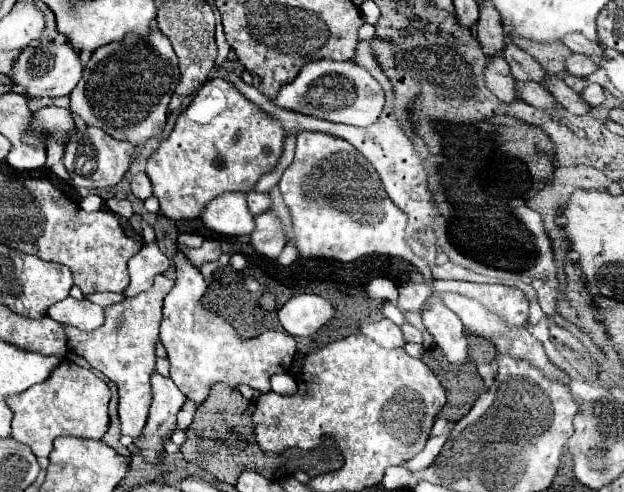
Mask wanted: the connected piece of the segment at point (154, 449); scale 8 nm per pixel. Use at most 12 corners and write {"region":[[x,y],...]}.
{"region":[[152,372],[152,406],[140,446],[146,462],[160,462],[186,396]]}

